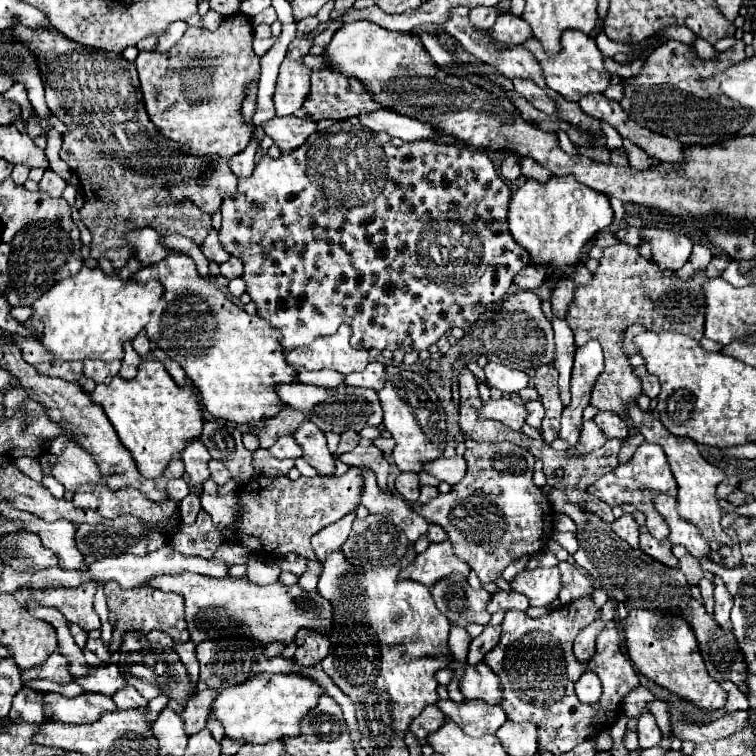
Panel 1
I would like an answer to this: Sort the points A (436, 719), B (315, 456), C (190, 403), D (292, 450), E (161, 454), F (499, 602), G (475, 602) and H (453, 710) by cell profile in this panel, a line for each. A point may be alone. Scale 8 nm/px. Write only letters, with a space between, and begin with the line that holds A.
A
B
C E
D
F
G
H

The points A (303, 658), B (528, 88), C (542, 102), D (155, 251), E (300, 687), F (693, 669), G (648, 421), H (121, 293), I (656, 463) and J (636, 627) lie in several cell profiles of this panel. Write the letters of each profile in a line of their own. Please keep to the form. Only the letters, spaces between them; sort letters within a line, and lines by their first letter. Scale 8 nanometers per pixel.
A
B C
D
E
F J
G
H
I

